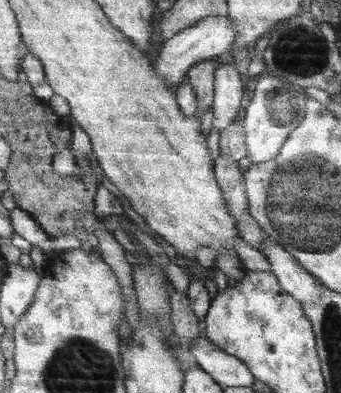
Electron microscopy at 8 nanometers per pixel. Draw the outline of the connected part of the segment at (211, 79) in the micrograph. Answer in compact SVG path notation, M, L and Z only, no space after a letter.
M203 60L188 70L187 80L194 86L197 93L196 116L198 119L207 108L212 108L214 105L216 69L219 66L211 60Z

